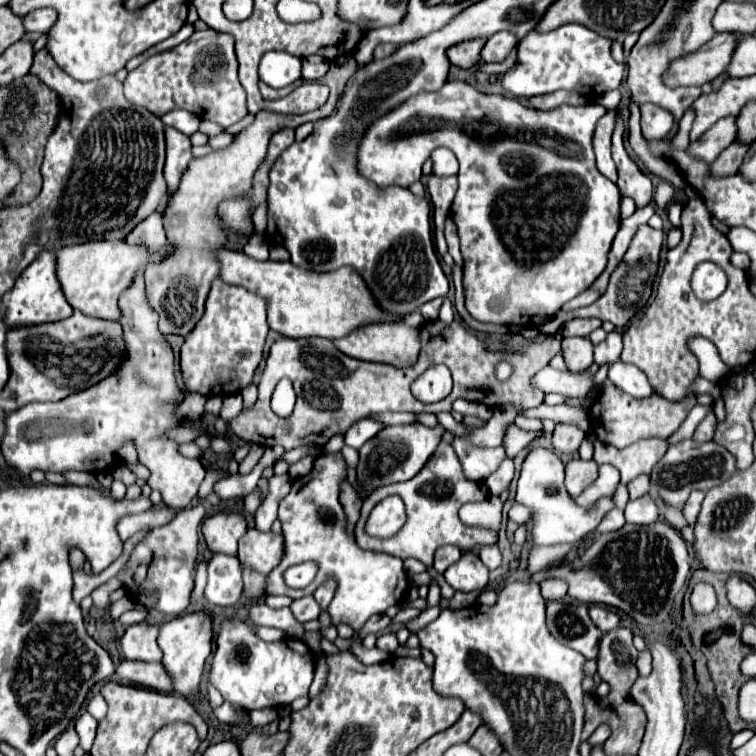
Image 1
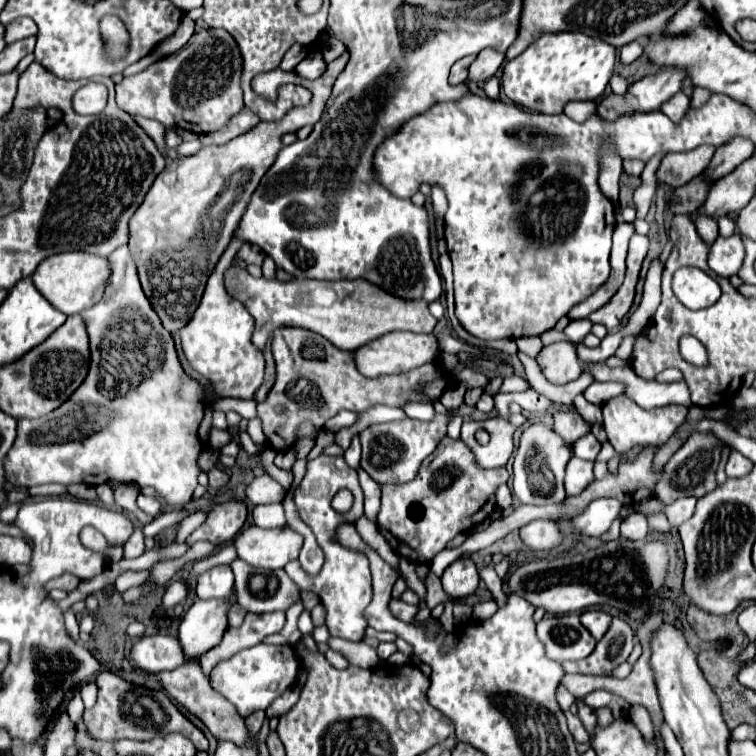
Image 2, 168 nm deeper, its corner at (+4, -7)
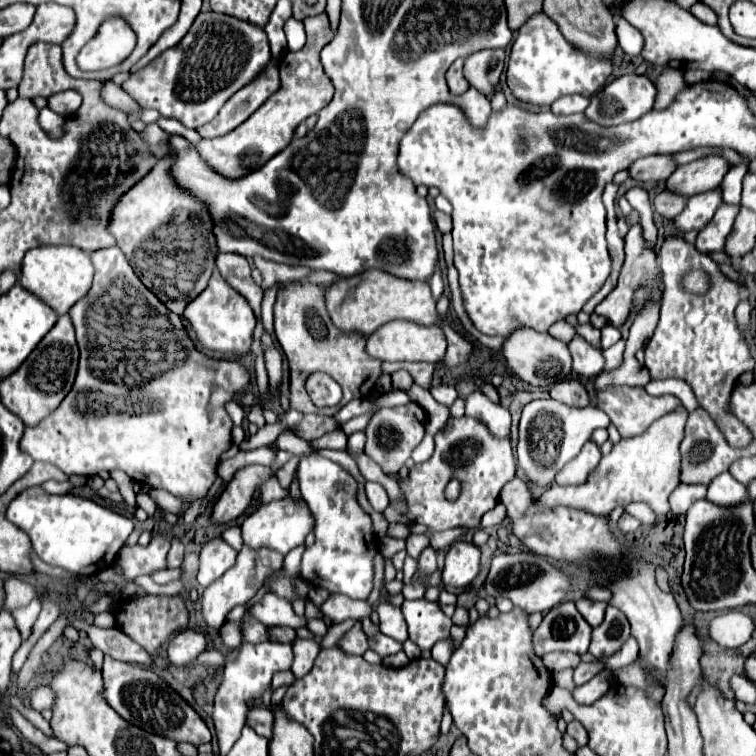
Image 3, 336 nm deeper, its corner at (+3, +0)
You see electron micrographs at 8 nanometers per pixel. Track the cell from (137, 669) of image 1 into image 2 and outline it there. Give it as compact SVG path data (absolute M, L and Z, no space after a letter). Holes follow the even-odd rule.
M184 663L180 665L178 669L172 669L172 671L162 671L162 673L146 673L148 679L156 681L160 689L168 691L170 697L174 697L180 705L184 705L192 715L196 715L208 729L210 733L218 739L218 741L232 741L234 745L248 745L252 739L250 739L250 733L246 729L246 723L244 723L244 717L236 711L236 707L224 699L218 691L214 691L208 683L208 677L204 677L204 673L200 671L200 665L198 663Z

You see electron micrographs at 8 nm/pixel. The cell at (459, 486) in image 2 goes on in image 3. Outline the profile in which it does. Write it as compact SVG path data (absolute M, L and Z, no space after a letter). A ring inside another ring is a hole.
M469 416L449 418L447 424L435 434L435 452L433 456L411 468L411 476L407 482L399 482L405 496L407 508L401 502L393 502L409 522L419 522L429 526L431 530L447 530L447 528L479 528L481 516L491 510L499 500L499 490L513 480L517 470L511 440L497 438L489 432L487 424ZM451 478L463 482L461 496L455 502L449 502L443 496L443 490Z

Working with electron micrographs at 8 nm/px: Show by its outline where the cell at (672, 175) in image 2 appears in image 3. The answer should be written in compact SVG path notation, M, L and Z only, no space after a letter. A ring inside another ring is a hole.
M649 156L627 166L627 172L637 182L657 182L667 180L675 168L673 156Z

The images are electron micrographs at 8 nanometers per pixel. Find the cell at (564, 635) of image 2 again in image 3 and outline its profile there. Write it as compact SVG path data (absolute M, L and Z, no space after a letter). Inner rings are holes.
M563 602L551 608L541 626L533 634L533 648L537 656L545 656L555 650L569 650L585 654L591 642L591 626L577 612L575 602Z

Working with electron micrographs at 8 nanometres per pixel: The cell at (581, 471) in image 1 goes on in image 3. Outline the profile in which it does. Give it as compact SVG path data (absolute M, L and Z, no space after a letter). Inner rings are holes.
M589 440L581 448L581 452L559 470L559 474L555 476L555 482L557 484L581 484L585 482L587 474L591 472L591 468L595 468L599 460L601 460L601 450L593 440Z

